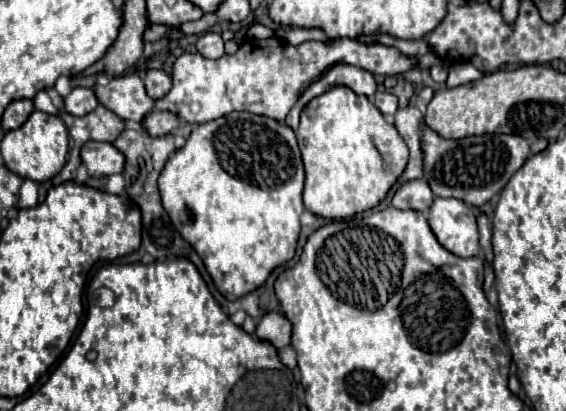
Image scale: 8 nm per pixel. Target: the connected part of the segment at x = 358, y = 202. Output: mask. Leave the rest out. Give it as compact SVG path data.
M335 86L303 108L297 142L305 164L305 208L327 220L351 218L381 204L409 158L395 126L385 122L367 96L355 94L347 86Z

